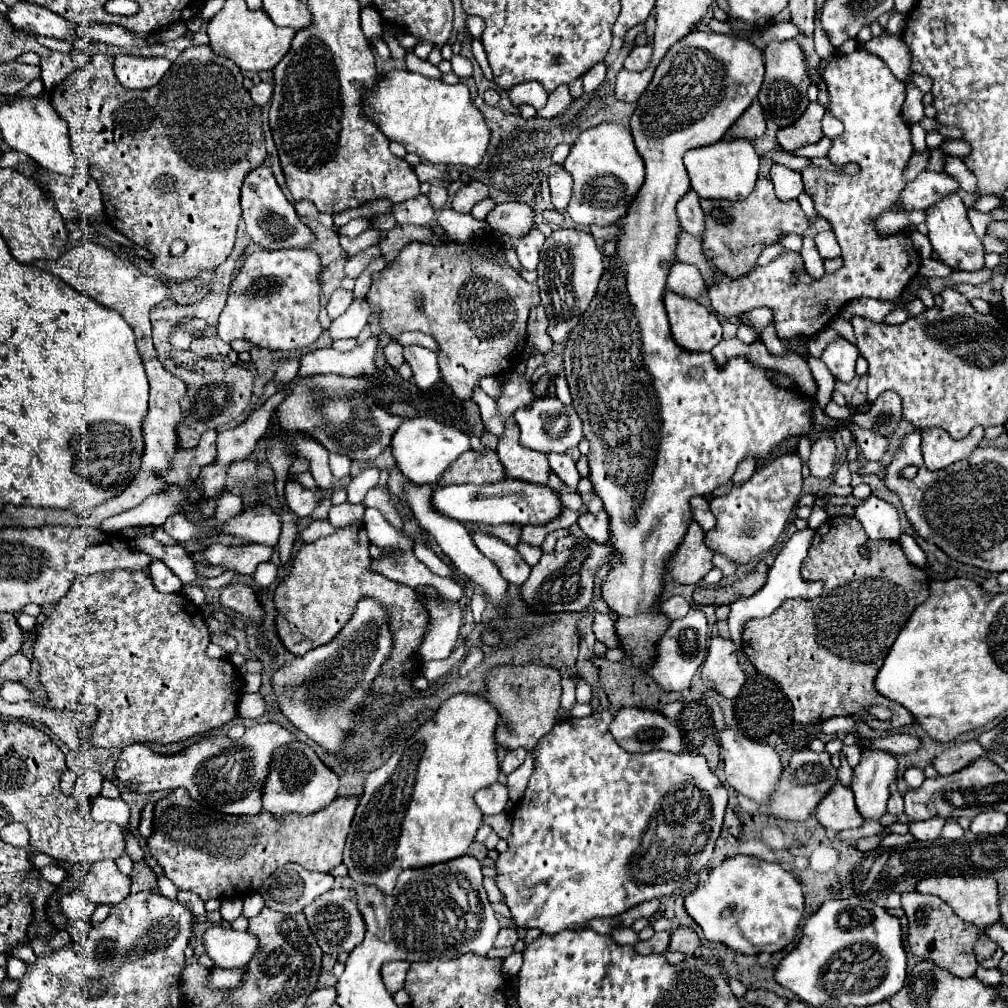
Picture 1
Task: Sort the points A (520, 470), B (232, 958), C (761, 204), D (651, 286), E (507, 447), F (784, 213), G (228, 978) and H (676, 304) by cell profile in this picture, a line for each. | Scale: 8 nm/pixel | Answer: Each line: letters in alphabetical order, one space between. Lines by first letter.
A E
B
C F
D
G
H

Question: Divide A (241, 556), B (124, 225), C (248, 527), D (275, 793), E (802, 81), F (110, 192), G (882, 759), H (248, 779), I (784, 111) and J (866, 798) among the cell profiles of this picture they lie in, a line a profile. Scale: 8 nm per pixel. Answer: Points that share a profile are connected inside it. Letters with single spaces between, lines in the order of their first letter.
A
B F
C
D
E I
G J
H

